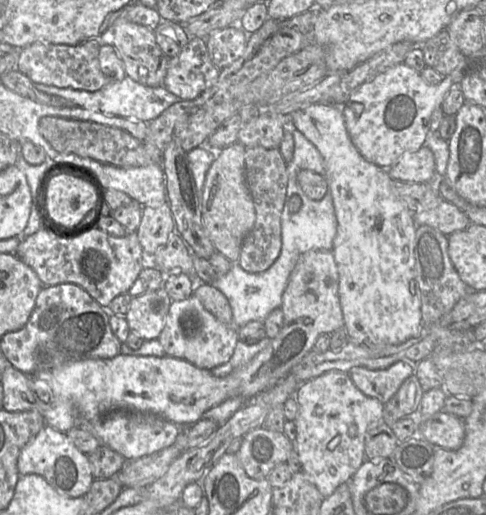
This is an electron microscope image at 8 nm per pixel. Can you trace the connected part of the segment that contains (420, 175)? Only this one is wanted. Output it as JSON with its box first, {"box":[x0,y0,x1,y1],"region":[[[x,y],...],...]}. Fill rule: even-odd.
{"box":[386,146,436,183],"region":[[[427,146],[403,155],[386,169],[393,180],[406,183],[428,183],[436,176],[435,158]]]}

